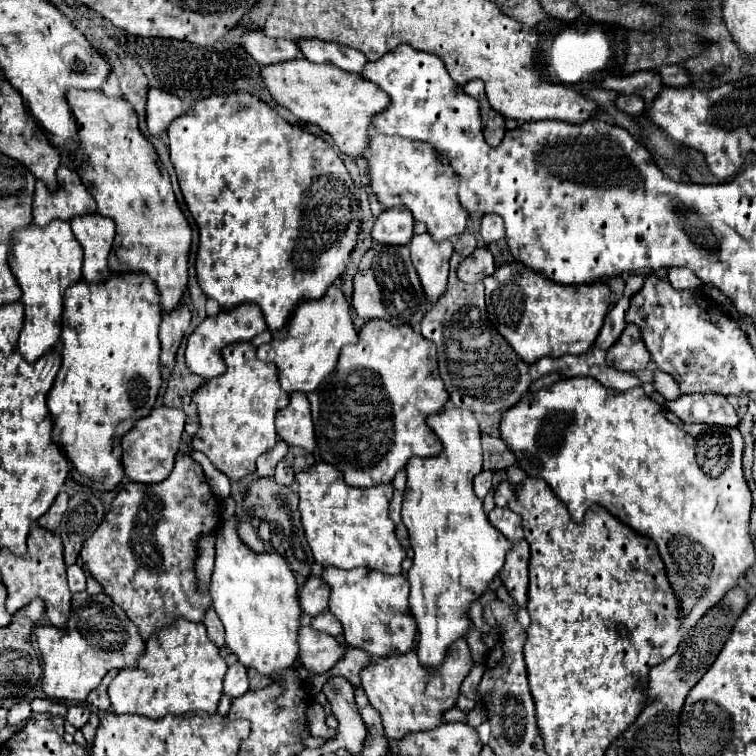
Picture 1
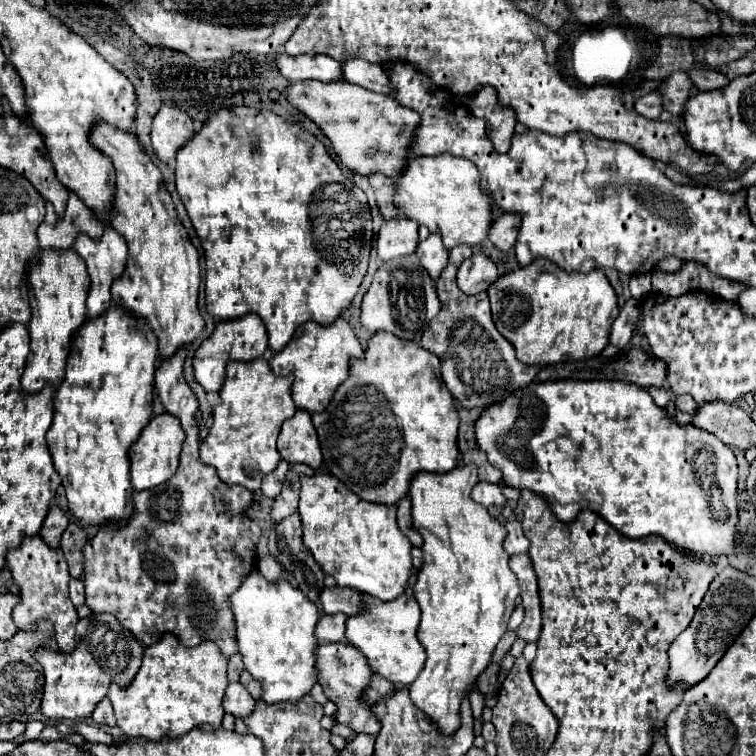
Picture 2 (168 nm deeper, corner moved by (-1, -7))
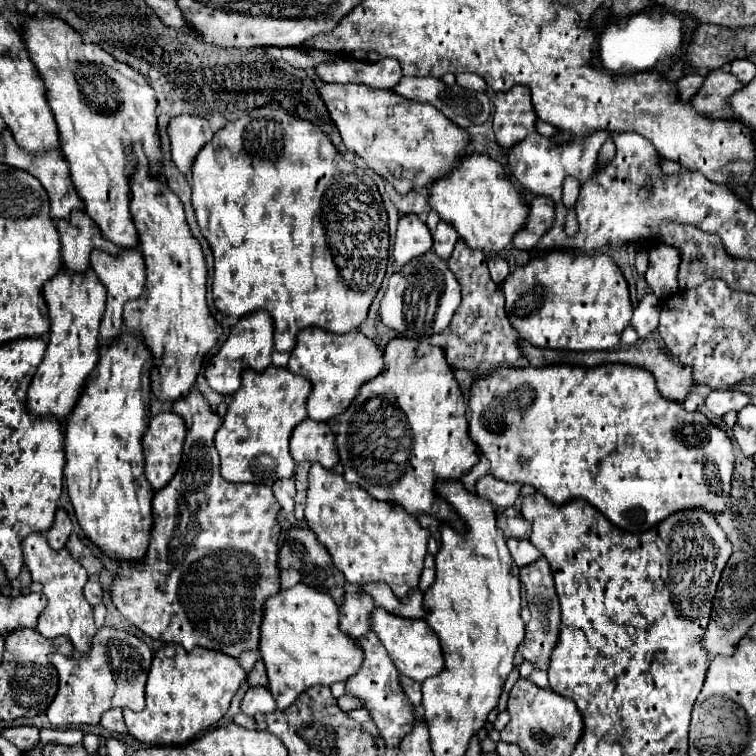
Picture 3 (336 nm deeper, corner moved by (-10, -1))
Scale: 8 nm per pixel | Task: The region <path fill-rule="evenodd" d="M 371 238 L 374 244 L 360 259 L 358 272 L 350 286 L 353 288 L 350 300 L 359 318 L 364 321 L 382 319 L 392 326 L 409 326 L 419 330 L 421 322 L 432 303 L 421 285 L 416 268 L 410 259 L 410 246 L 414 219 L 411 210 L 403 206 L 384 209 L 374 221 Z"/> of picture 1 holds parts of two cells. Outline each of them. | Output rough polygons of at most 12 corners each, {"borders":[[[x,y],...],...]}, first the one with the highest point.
{"borders":[[[384,209],[371,230],[374,243],[405,246],[414,236],[413,214]],[[374,243],[350,284],[364,321],[419,330],[428,302],[410,246]]]}

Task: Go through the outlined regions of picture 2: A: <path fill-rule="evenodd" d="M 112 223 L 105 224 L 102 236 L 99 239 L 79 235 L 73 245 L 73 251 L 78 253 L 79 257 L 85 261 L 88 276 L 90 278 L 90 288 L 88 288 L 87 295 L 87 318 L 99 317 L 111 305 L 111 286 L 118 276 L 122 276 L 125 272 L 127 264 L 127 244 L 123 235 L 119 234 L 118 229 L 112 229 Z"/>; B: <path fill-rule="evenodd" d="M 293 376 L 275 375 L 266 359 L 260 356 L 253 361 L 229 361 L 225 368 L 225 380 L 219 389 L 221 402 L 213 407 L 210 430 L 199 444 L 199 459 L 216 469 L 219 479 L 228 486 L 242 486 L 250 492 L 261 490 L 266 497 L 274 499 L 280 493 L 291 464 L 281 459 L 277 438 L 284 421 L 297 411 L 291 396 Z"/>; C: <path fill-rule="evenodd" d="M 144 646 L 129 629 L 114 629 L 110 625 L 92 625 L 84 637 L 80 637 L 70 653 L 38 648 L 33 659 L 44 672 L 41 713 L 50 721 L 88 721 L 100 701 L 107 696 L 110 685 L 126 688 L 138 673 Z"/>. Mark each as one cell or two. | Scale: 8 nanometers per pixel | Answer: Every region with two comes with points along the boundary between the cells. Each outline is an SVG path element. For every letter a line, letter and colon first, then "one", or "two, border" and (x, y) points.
A: one
B: two, border (280, 458), (273, 470), (261, 480), (261, 489)
C: one

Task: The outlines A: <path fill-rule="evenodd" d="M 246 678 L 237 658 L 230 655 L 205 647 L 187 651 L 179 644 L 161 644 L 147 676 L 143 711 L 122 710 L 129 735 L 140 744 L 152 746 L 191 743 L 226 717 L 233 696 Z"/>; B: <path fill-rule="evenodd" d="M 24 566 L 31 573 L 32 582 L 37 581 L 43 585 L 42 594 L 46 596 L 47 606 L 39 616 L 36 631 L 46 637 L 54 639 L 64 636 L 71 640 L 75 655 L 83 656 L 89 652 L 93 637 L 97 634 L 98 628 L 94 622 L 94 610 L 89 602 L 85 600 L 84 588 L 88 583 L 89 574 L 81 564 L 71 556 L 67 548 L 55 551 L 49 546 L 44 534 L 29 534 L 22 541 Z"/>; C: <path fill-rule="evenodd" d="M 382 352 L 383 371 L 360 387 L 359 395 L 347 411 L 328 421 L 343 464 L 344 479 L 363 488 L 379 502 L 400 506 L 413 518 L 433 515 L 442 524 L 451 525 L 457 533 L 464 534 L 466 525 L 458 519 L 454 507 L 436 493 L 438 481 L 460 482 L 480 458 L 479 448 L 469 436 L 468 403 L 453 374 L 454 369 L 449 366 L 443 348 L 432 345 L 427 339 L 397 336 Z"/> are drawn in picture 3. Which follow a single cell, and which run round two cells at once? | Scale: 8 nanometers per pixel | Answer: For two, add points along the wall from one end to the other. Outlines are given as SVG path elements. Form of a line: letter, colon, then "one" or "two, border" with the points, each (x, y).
A: one
B: one
C: one

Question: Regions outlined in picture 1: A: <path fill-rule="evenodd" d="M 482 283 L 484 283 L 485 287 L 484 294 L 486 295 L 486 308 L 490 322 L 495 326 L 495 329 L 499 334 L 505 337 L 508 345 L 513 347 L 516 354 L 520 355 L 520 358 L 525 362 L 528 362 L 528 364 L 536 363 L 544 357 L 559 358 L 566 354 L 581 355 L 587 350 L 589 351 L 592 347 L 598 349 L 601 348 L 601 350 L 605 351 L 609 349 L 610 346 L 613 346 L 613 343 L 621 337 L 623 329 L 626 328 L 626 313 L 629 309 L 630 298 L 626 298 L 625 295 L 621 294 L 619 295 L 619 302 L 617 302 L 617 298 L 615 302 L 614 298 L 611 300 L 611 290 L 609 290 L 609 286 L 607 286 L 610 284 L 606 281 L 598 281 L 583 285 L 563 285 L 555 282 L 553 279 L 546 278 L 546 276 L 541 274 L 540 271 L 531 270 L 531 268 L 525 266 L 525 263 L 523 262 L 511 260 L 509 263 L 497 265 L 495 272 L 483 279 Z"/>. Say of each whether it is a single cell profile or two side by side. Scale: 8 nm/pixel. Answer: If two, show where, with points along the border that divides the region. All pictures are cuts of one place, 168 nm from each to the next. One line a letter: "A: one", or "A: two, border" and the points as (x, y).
A: two, border (613, 301), (594, 340), (594, 346)

